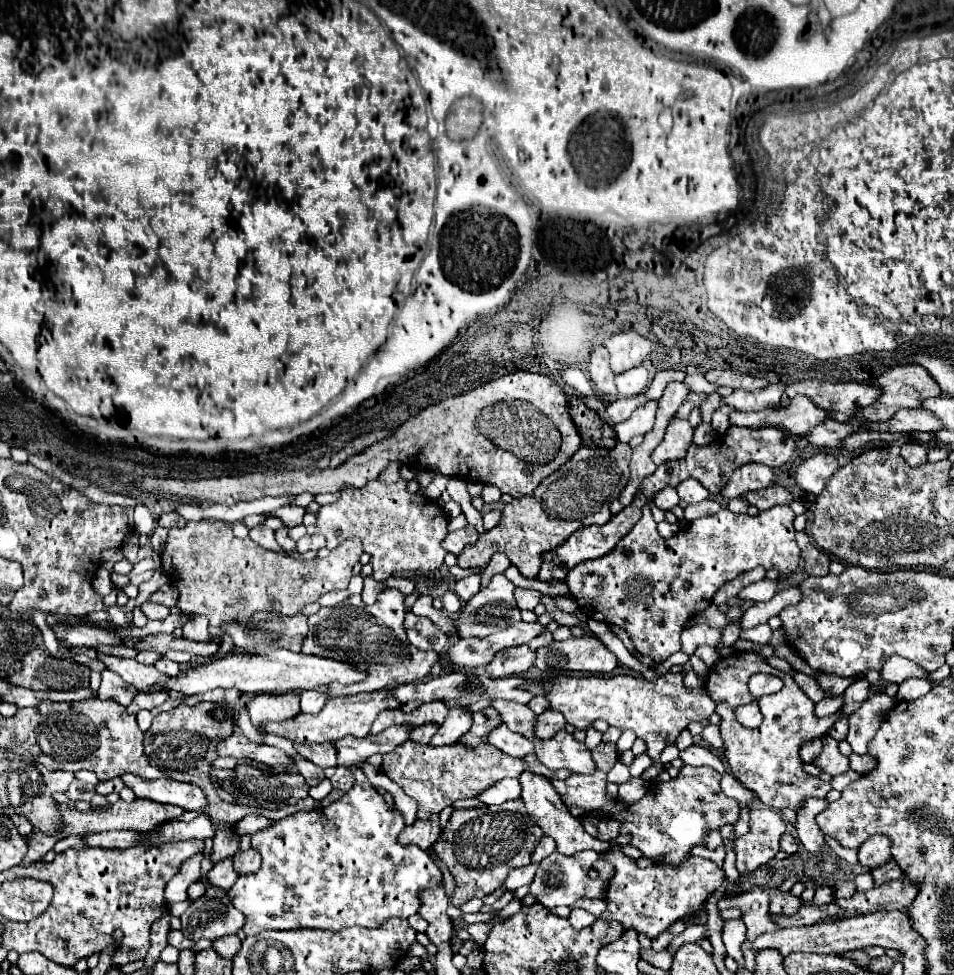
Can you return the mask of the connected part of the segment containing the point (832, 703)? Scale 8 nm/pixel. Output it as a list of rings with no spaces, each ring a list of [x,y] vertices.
[[[843,696],[823,698],[821,702],[817,702],[817,704],[815,704],[815,714],[817,714],[819,718],[823,718],[823,716],[829,716],[829,714],[833,714],[833,712],[841,710],[841,708],[843,708]]]

